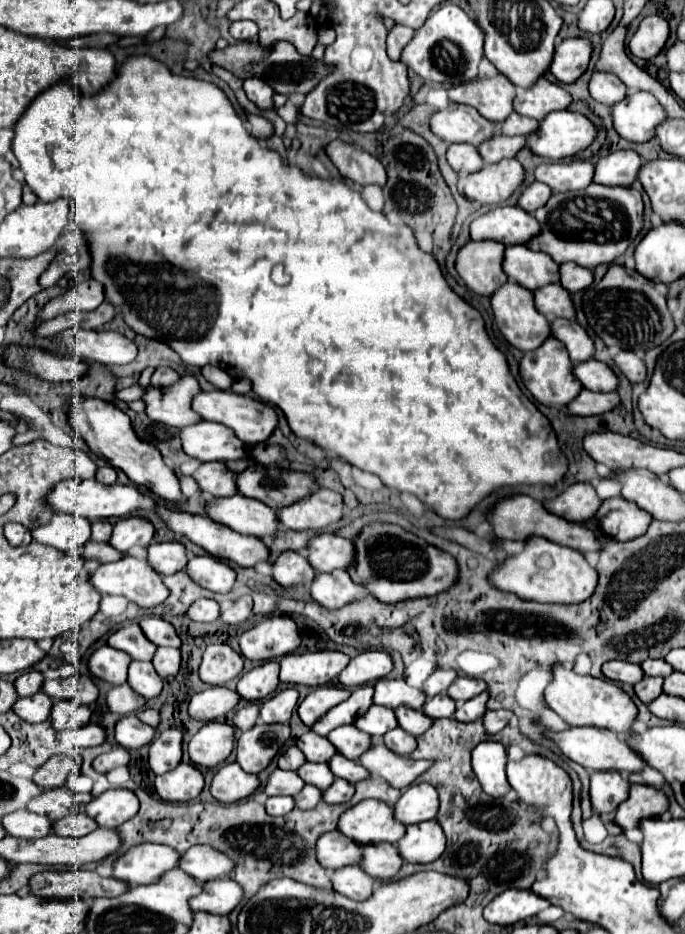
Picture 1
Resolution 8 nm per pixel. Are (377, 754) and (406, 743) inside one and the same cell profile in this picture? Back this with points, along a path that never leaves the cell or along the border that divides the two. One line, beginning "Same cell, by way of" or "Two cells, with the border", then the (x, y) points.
Two cells, with the border (381, 738), (391, 752), (402, 757), (411, 757)

